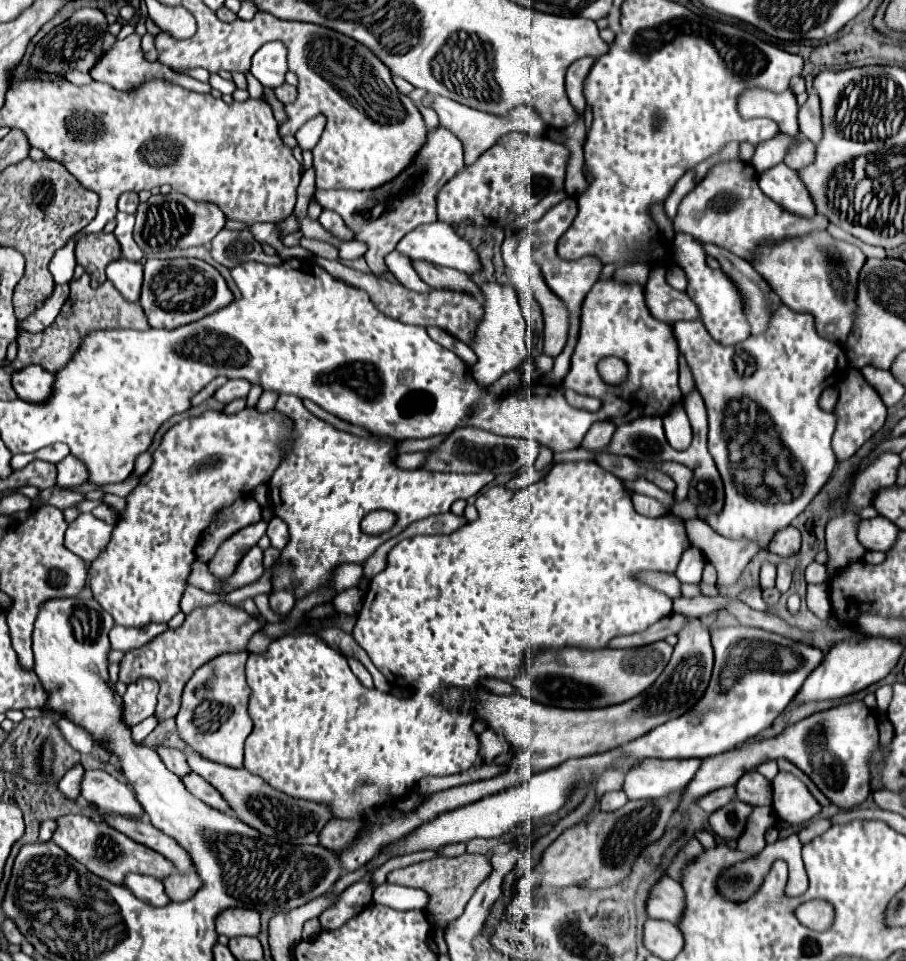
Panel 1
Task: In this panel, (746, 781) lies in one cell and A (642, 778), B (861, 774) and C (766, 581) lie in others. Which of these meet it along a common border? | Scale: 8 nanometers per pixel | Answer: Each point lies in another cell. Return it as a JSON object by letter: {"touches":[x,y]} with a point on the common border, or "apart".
{"A":"apart","B":{"touches":[742,775]},"C":"apart"}

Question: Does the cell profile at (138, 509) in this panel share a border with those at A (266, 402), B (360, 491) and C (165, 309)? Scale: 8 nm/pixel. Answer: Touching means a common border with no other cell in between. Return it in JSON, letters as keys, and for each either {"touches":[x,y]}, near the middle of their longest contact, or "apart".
{"A":{"touches":[264,411]},"B":{"touches":[289,441]},"C":"apart"}

